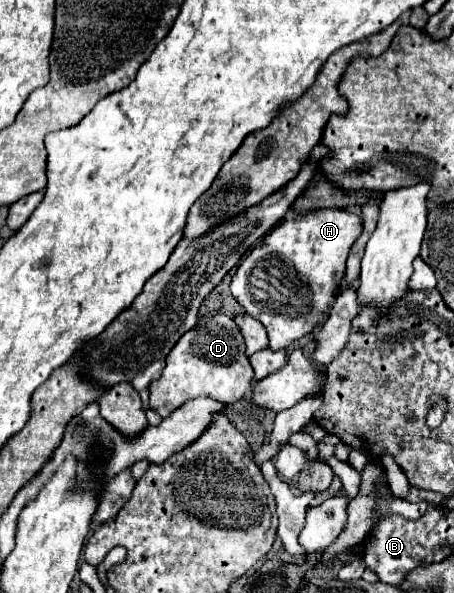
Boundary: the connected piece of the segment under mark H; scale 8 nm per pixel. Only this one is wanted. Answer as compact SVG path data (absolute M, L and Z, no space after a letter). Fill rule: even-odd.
M291 209L283 217L283 221L279 221L279 225L275 225L275 229L267 233L261 245L253 247L247 253L247 257L241 261L241 265L233 275L231 293L243 305L247 315L259 319L265 325L271 349L275 351L283 349L293 341L309 335L315 325L323 323L331 301L335 301L335 295L341 289L349 249L361 235L361 231L363 231L361 217L349 213L347 209L313 209L307 213Z

